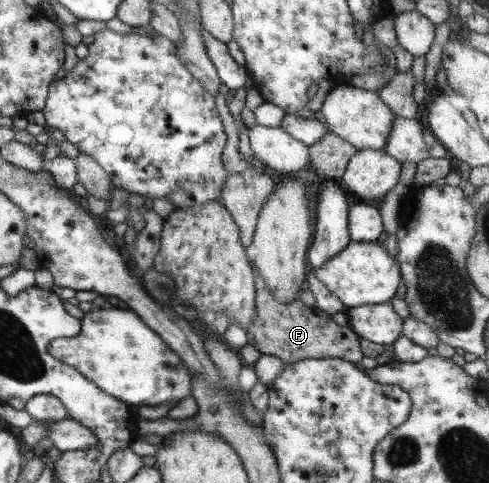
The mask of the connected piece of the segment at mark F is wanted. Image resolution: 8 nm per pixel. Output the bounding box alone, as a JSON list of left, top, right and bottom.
[247,261,363,363]

